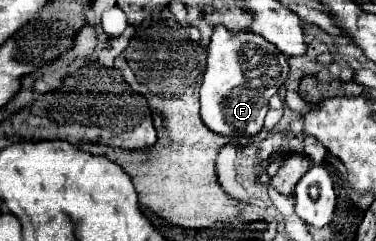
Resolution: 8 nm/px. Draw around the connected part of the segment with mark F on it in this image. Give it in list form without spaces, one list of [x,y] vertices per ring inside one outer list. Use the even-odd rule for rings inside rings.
[[[217,25],[207,47],[207,69],[201,85],[201,119],[221,135],[255,135],[263,127],[263,117],[269,111],[269,97],[277,93],[289,75],[289,63],[273,43],[251,31],[229,31]],[[267,57],[267,85],[251,85],[249,71],[263,67]]]

